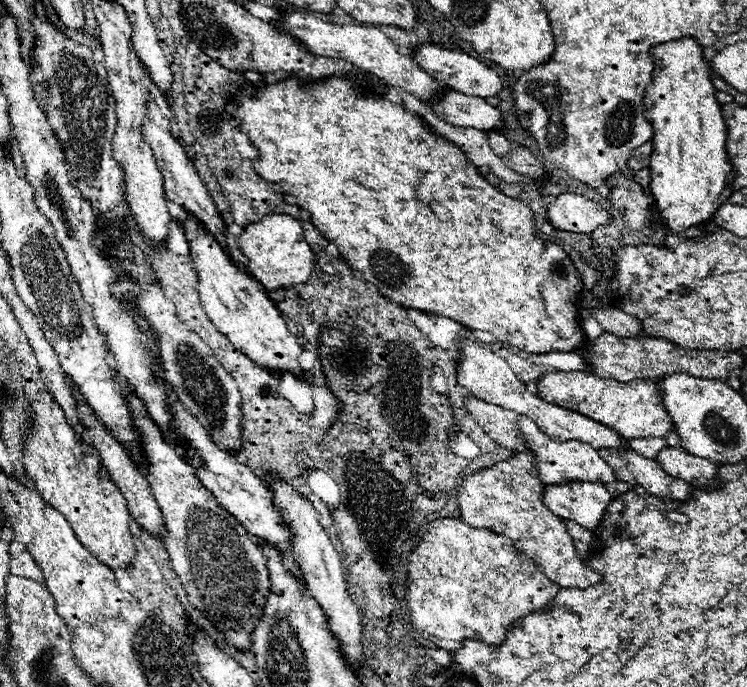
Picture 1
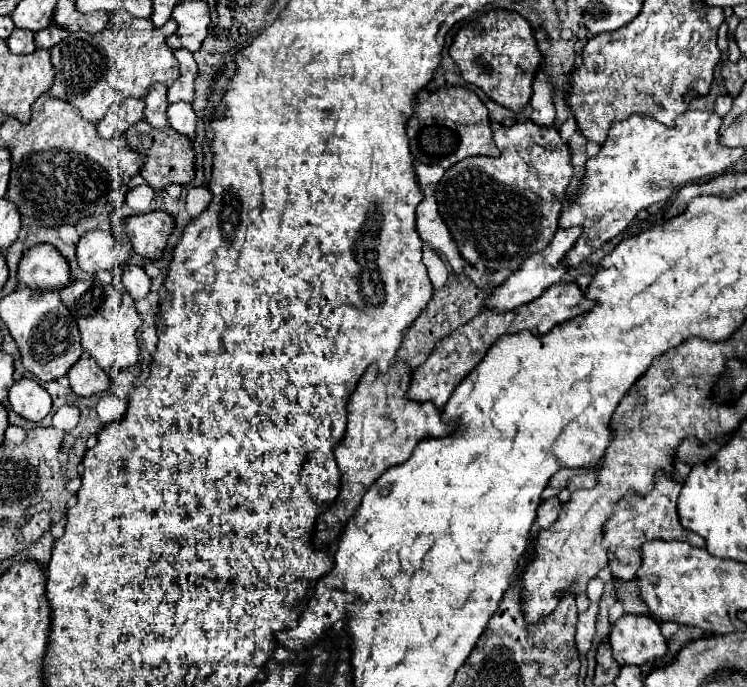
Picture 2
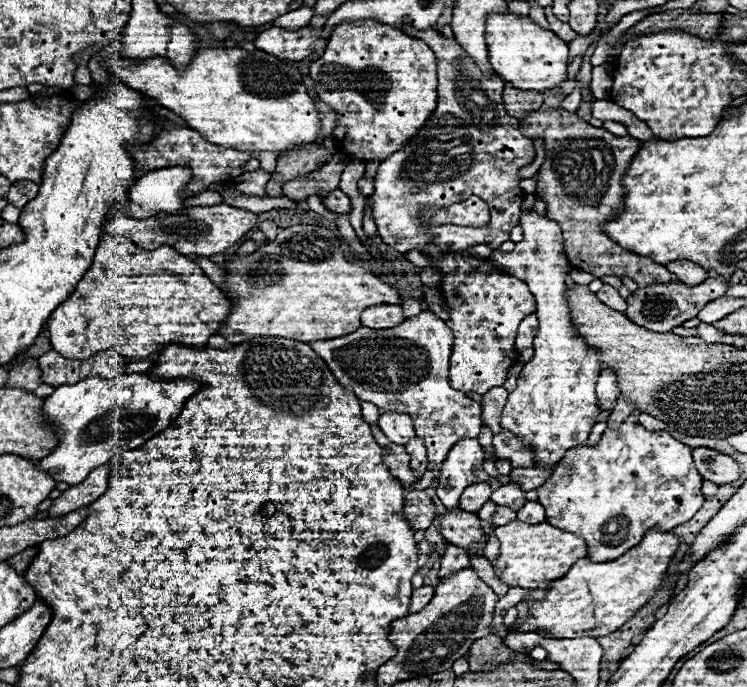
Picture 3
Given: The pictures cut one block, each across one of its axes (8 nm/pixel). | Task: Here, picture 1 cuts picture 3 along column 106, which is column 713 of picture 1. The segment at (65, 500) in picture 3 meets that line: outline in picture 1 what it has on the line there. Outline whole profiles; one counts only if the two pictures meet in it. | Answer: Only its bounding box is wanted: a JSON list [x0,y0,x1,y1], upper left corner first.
[656,448,716,490]

